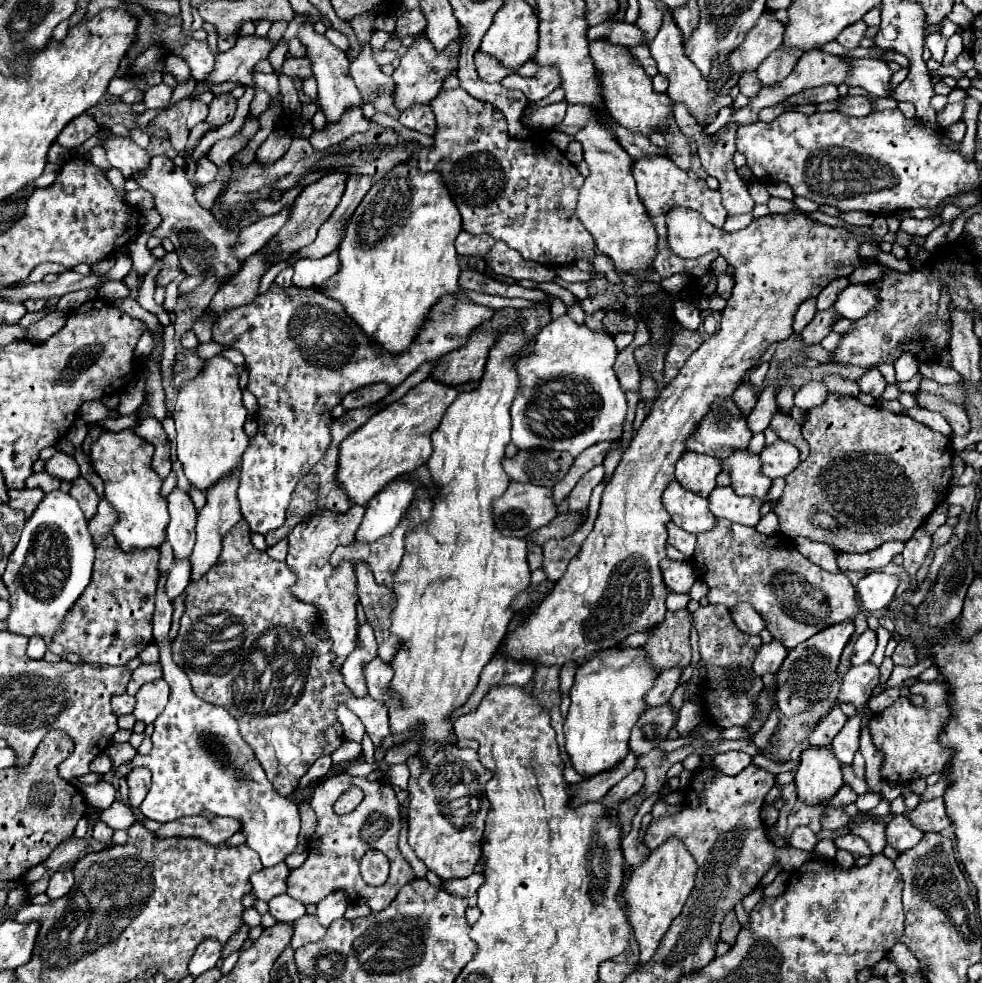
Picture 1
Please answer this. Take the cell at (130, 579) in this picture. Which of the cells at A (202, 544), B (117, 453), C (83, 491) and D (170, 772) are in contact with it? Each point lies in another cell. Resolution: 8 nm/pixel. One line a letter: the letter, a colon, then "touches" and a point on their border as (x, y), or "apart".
A: apart
B: touches (113, 531)
C: touches (95, 510)
D: touches (152, 615)

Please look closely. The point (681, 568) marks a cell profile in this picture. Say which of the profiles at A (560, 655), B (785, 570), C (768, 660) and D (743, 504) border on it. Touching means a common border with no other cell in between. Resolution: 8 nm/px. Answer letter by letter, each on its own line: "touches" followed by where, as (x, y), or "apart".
A: touches (662, 575)
B: touches (694, 568)
C: apart
D: apart

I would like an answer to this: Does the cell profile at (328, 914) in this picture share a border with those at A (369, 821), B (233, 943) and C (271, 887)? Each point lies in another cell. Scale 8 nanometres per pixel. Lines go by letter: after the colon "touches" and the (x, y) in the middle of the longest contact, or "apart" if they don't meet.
A: touches (332, 892)
B: apart
C: apart

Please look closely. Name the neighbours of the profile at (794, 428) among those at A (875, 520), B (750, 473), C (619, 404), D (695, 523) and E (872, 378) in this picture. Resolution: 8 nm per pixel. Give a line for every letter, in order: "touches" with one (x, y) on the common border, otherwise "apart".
A: touches (807, 444)
B: apart
C: apart
D: apart
E: apart

